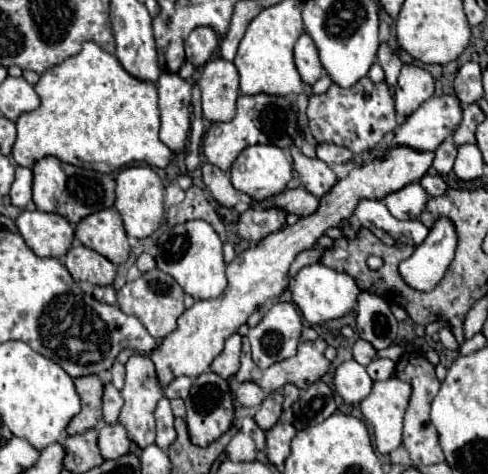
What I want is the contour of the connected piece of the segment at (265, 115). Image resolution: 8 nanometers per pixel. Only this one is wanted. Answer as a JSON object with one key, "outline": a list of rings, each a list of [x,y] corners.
{"outline":[[[239,95],[237,99],[237,115],[229,123],[213,123],[203,137],[203,155],[205,159],[219,167],[221,171],[229,171],[231,163],[237,155],[249,145],[275,145],[281,149],[291,149],[299,137],[303,137],[297,121],[297,111],[291,99],[281,95]]]}

